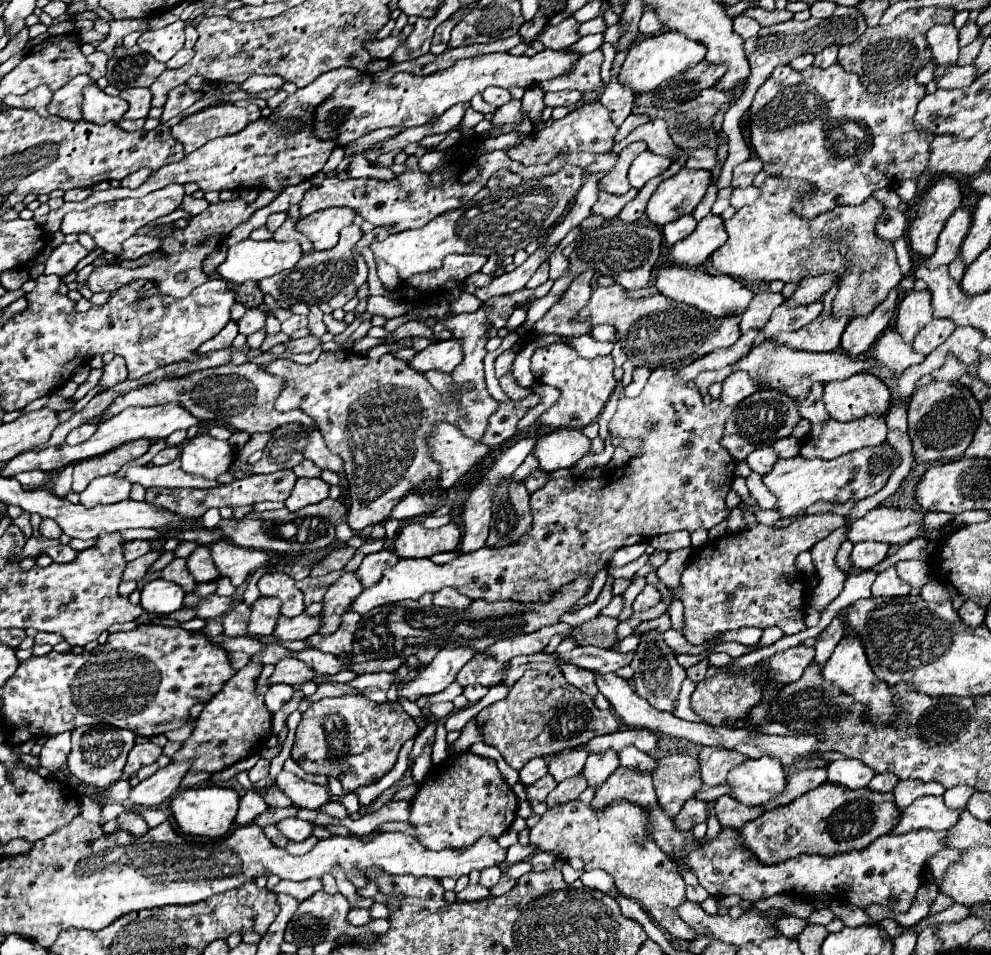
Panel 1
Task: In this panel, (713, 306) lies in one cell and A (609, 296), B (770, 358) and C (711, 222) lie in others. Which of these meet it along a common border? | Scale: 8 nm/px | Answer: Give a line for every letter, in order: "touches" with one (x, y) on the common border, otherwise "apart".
A: touches (697, 308)
B: apart
C: touches (681, 266)

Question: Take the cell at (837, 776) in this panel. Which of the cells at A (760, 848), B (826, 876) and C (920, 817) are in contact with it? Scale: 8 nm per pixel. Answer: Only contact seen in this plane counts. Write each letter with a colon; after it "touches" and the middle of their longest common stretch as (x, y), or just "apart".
A: touches (844, 786)
B: apart
C: apart

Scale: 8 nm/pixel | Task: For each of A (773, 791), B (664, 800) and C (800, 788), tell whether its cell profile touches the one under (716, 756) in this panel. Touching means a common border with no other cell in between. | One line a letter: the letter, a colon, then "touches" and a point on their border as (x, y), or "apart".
A: touches (734, 768)
B: touches (699, 770)
C: apart

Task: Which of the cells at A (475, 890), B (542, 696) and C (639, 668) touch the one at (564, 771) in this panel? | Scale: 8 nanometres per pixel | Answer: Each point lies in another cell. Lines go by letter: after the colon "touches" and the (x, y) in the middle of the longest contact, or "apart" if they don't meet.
A: apart
B: touches (566, 751)
C: apart

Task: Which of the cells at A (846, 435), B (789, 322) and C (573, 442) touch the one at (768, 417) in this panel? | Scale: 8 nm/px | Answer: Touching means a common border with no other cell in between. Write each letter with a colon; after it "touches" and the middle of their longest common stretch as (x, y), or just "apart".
A: touches (799, 410)
B: apart
C: apart

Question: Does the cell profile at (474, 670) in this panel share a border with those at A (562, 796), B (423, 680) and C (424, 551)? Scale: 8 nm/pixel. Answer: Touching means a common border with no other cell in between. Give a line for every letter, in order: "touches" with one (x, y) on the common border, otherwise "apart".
A: apart
B: touches (464, 664)
C: apart

